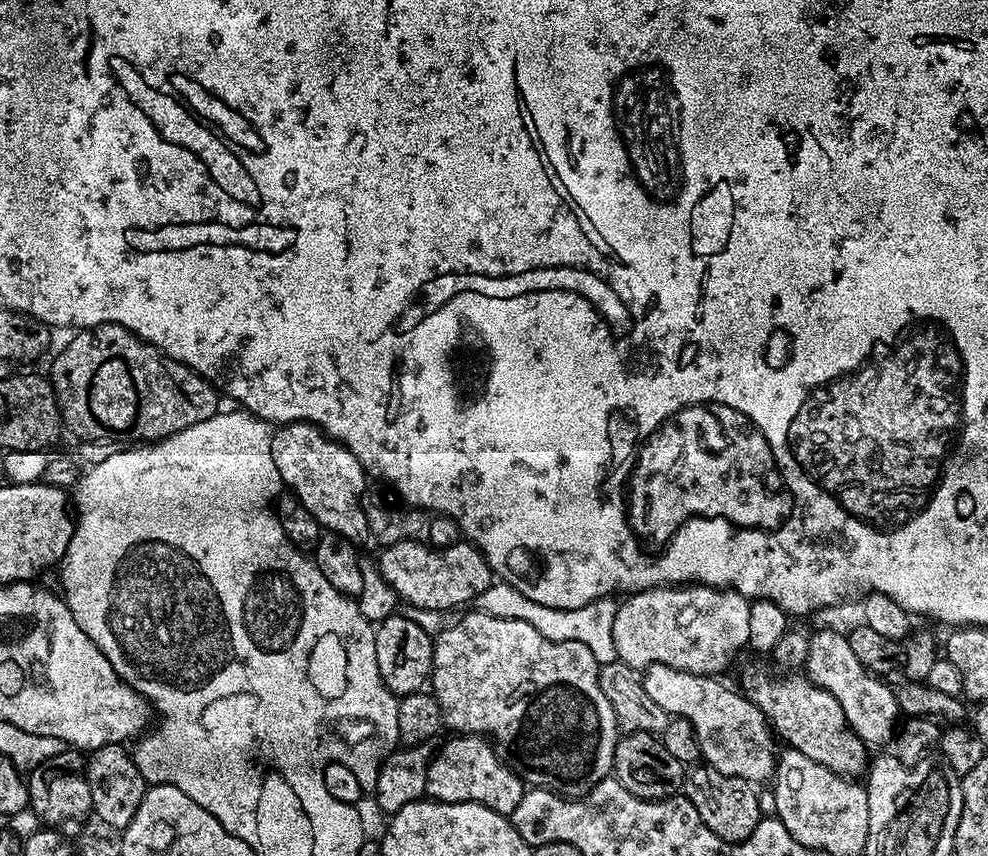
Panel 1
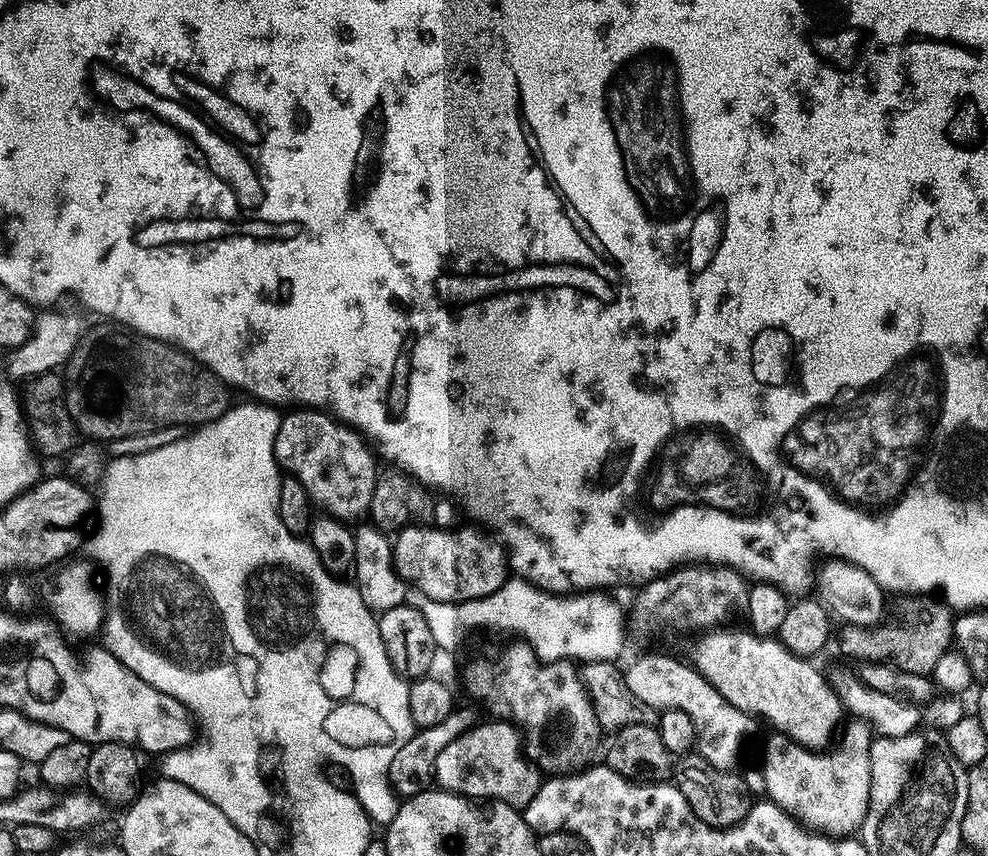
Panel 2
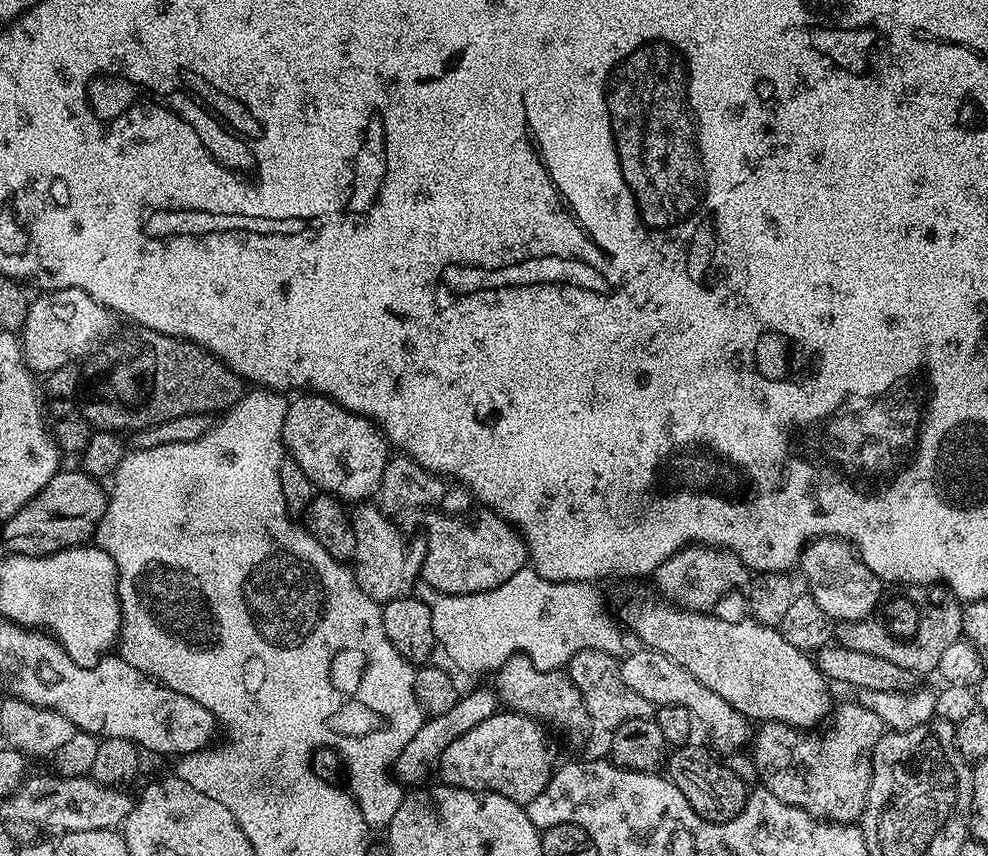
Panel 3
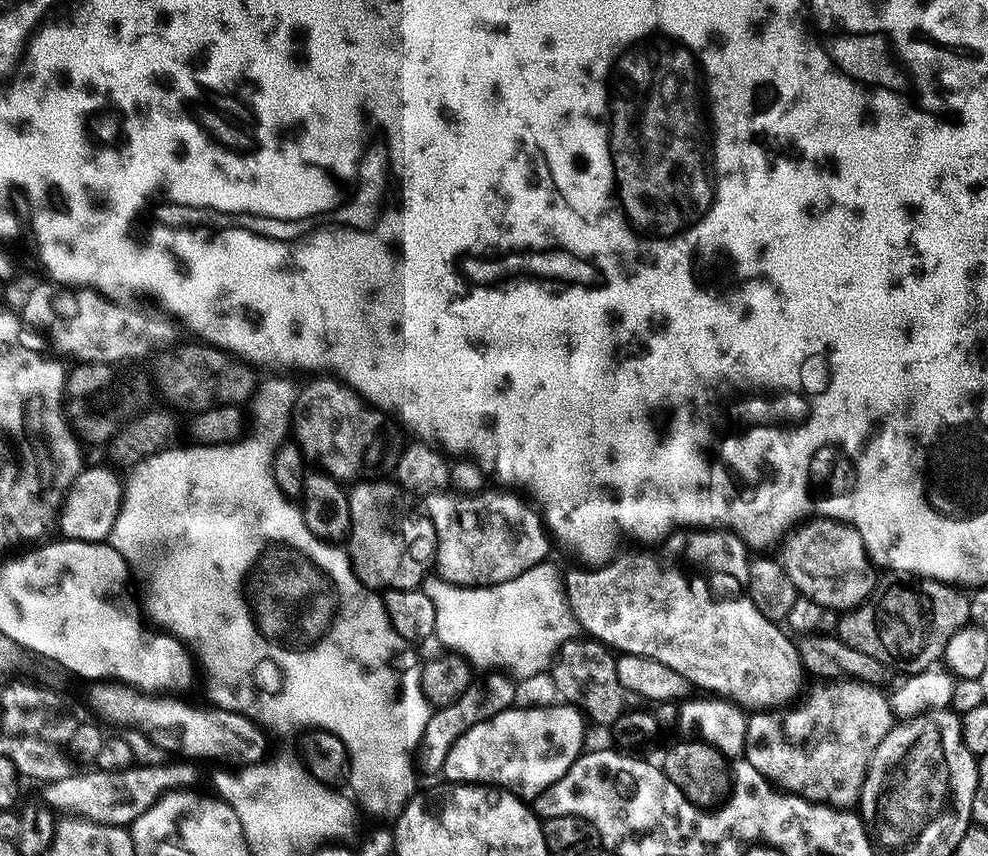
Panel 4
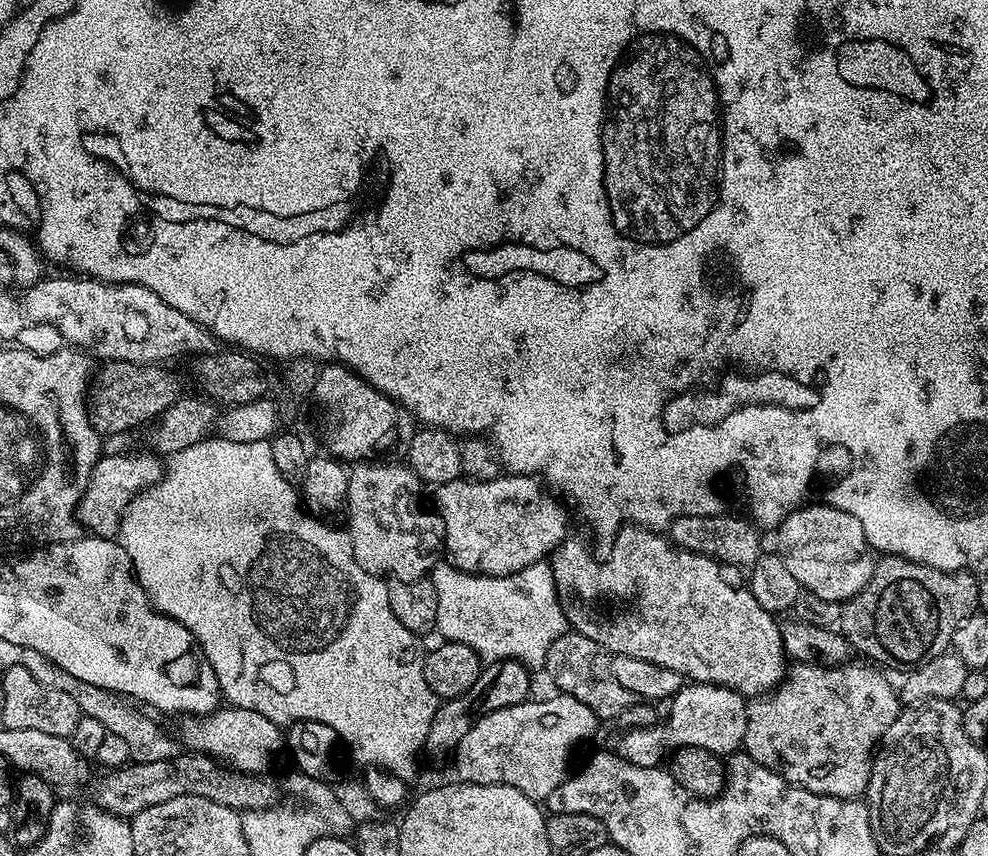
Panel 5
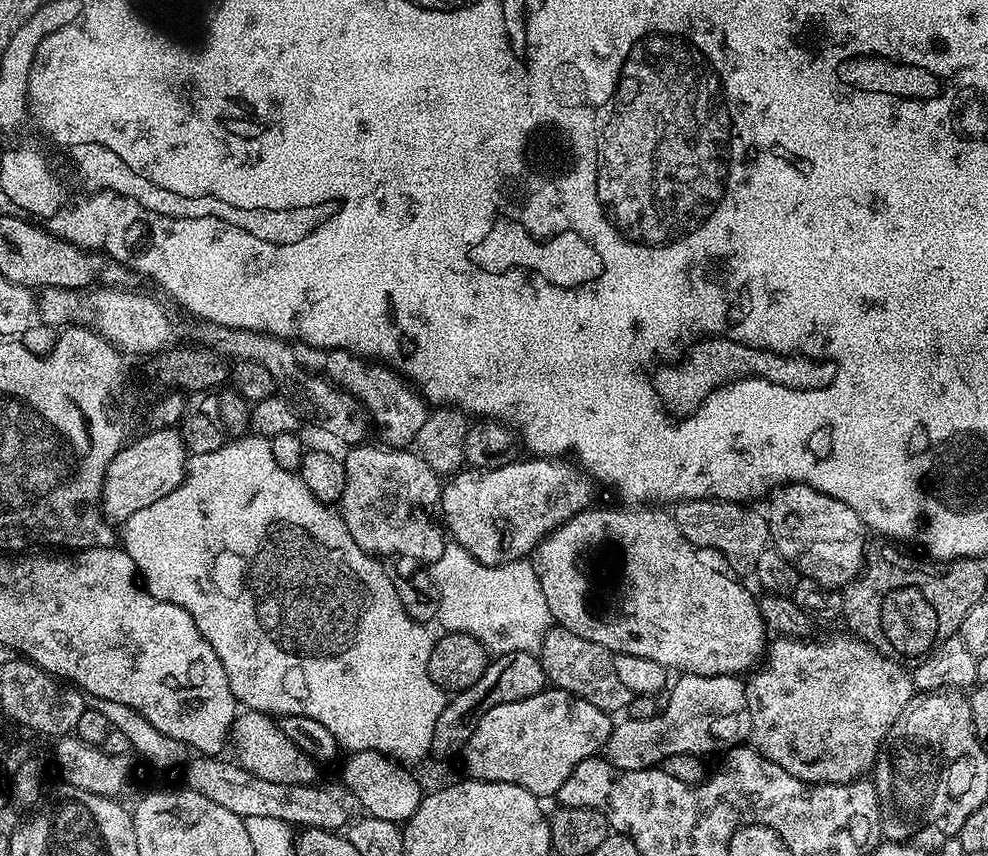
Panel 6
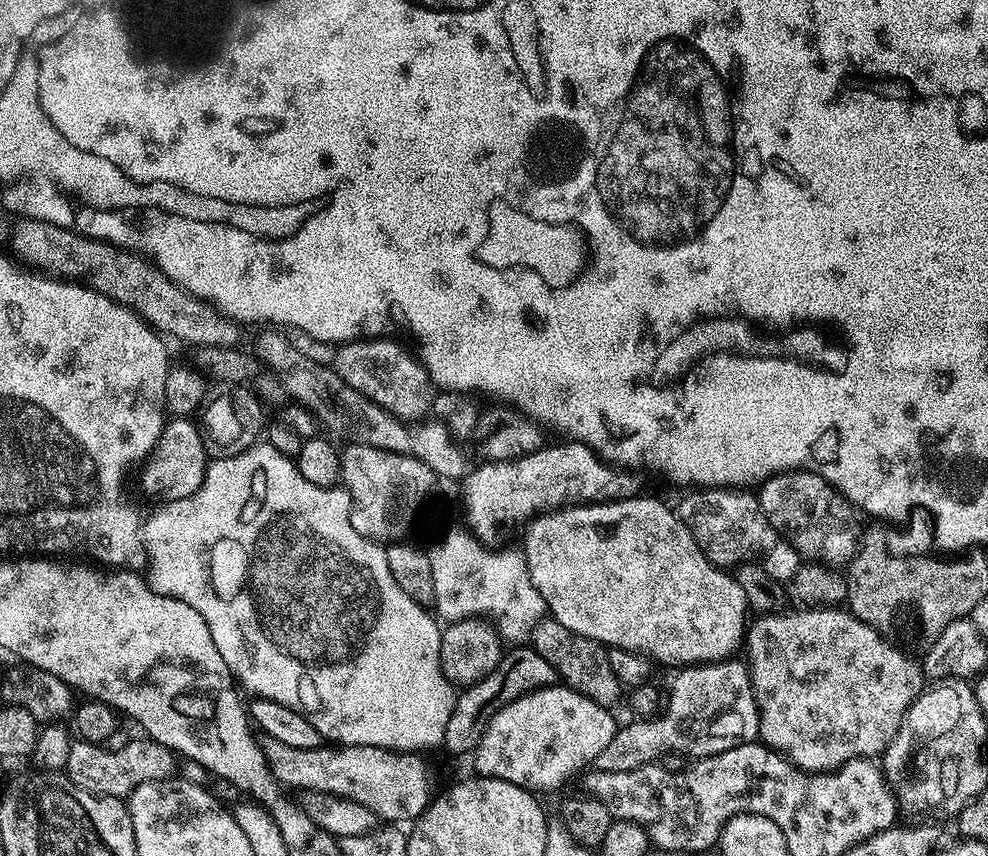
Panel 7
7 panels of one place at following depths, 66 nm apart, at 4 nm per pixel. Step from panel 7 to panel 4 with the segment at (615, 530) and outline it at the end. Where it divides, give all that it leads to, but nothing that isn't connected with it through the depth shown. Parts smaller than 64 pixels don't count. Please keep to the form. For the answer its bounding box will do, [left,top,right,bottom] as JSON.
[564,555,806,710]

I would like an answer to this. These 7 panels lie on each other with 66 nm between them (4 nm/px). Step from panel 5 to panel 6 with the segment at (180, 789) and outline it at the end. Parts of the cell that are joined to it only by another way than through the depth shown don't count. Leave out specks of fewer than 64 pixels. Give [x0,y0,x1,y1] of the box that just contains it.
[182,754,349,831]

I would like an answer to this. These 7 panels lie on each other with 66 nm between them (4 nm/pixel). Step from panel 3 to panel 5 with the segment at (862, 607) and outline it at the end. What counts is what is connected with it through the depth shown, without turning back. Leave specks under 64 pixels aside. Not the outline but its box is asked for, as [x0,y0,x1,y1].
[775,504,874,604]

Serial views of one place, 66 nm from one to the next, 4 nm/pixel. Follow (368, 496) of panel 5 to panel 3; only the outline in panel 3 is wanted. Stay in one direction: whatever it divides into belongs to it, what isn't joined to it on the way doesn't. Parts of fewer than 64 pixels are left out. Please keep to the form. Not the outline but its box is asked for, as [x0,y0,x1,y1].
[350,502,408,602]

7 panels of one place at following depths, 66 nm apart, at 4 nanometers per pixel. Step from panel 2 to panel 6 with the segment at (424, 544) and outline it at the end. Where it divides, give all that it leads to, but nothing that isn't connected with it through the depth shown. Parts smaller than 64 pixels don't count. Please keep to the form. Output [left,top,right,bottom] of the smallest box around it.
[438,458,598,568]

